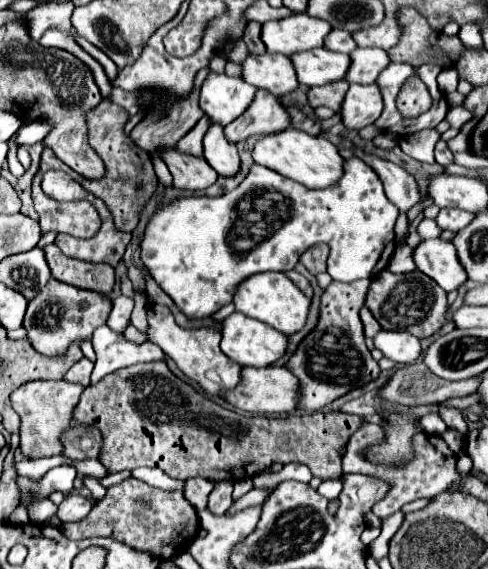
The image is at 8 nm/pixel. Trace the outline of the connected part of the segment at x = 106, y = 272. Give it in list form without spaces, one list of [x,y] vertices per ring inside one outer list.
[[[55,243],[46,245],[43,250],[55,280],[77,286],[77,288],[103,292],[103,294],[111,292],[115,284],[115,276],[109,264],[87,264],[83,260],[71,260],[61,254]]]

